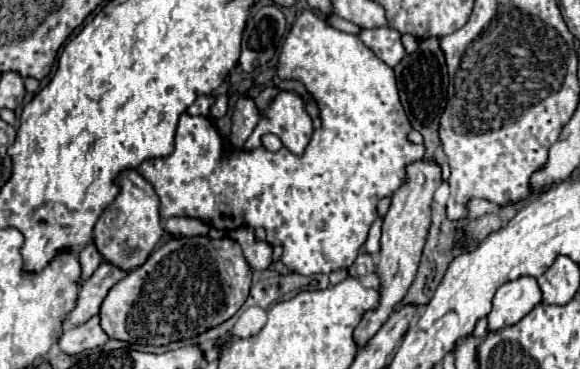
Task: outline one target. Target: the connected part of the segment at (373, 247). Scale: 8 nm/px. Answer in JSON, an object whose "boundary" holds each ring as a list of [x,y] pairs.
{"boundary":[[[377,218],[375,220],[375,224],[371,226],[371,232],[369,232],[369,236],[367,236],[367,242],[363,244],[363,250],[365,250],[365,254],[377,254],[379,252],[379,238],[381,238],[381,218]]]}

